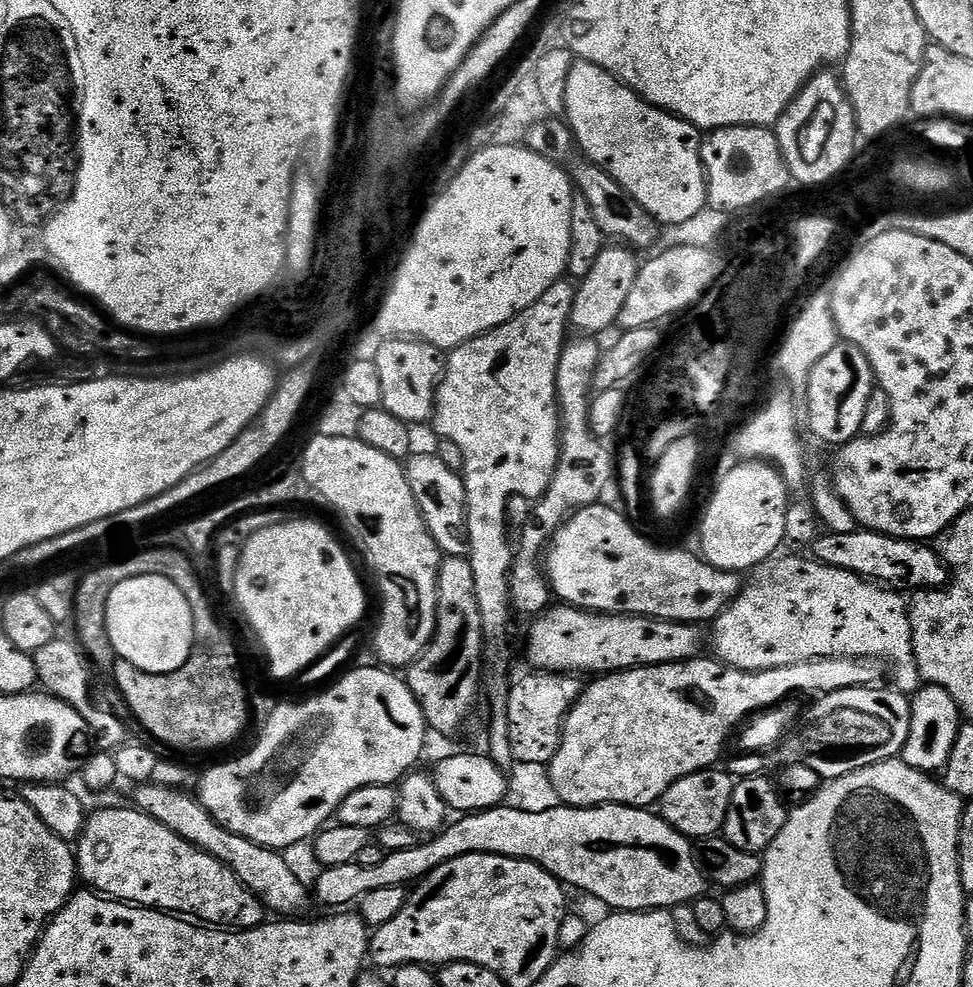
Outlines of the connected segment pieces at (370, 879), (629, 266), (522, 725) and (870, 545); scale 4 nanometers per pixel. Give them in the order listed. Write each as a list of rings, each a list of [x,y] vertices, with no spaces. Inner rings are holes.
[[[601,804],[599,808],[553,806],[538,813],[527,813],[507,806],[487,808],[484,812],[469,812],[453,819],[443,830],[425,840],[428,840],[425,844],[424,841],[417,842],[410,850],[387,853],[378,866],[358,866],[353,862],[324,868],[316,880],[316,888],[314,884],[315,899],[317,896],[326,907],[332,908],[328,910],[344,910],[347,904],[355,905],[371,891],[415,885],[438,866],[466,854],[494,854],[515,860],[529,860],[542,866],[569,889],[581,888],[594,899],[601,900],[608,910],[616,912],[676,910],[679,904],[691,905],[693,900],[700,899],[706,892],[706,873],[688,837],[674,831],[663,816],[648,808],[631,808],[625,804]]]
[[[606,246],[600,251],[598,262],[594,262],[590,274],[586,274],[576,288],[570,324],[573,329],[577,328],[577,333],[596,338],[601,335],[599,332],[606,331],[611,324],[615,325],[619,321],[622,305],[626,303],[630,290],[634,290],[638,271],[635,255],[637,253],[628,246]]]
[[[558,672],[531,673],[512,684],[509,700],[509,736],[515,763],[551,765],[564,735],[564,719],[576,704],[582,691],[581,677]]]
[[[857,530],[838,534],[825,531],[812,541],[810,552],[821,564],[852,572],[893,590],[942,588],[950,579],[950,573],[935,547],[919,540],[899,540],[897,536],[883,536],[880,532]]]

